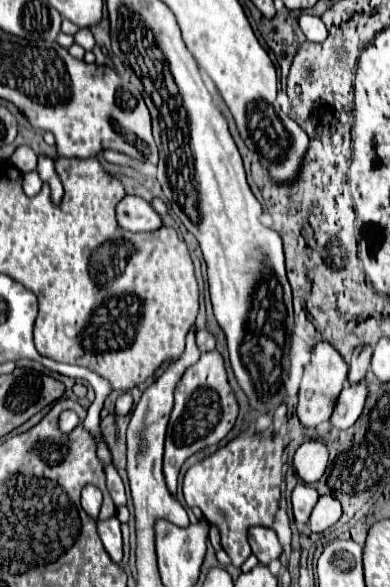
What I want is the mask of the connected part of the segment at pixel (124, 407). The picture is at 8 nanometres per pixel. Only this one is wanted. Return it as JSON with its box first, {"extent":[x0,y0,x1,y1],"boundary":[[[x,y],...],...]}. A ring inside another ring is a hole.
{"extent":[116,392,133,415],"boundary":[[[129,392],[124,393],[118,397],[116,401],[116,415],[128,415],[133,406],[133,398]]]}

